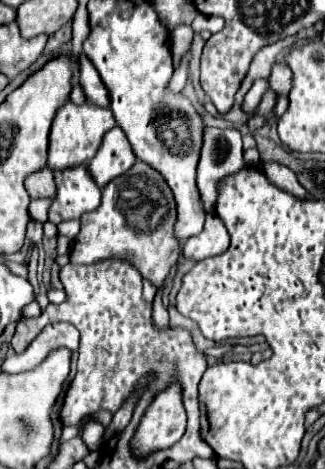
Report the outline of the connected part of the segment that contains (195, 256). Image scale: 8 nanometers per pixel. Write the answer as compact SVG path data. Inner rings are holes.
M207 212L207 222L203 232L191 236L182 247L182 255L186 259L200 261L208 257L219 255L230 245L228 231L219 218L213 212Z

